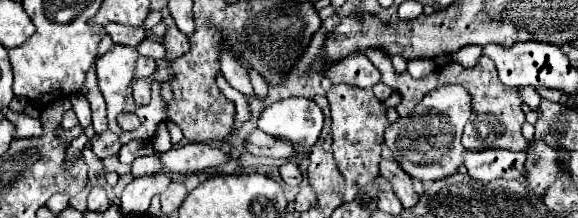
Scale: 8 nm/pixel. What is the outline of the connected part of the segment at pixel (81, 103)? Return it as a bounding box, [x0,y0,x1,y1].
[70,92,92,128]

